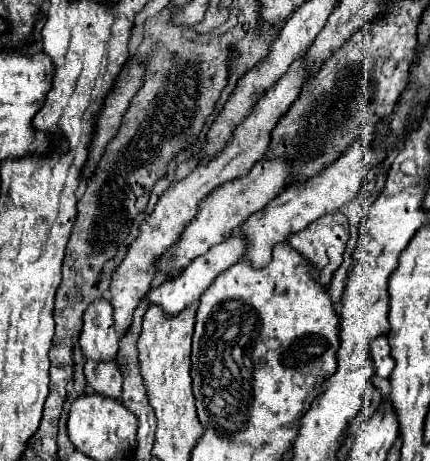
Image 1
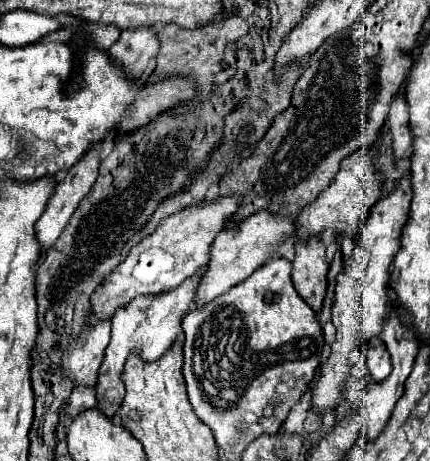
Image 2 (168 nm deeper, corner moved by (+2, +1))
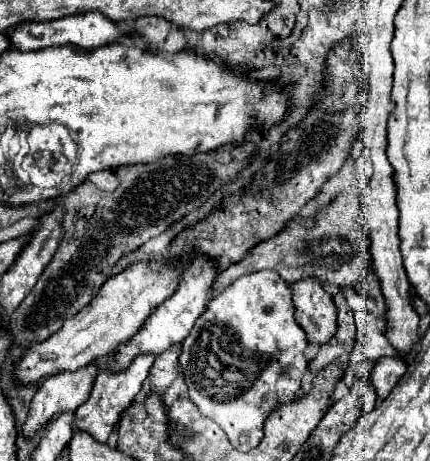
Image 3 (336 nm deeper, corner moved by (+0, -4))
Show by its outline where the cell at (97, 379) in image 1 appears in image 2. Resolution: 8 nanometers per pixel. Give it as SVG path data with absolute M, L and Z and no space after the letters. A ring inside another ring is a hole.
M91 387L91 389L73 389L67 413L71 417L75 417L81 411L91 409L91 407L95 407L95 387Z

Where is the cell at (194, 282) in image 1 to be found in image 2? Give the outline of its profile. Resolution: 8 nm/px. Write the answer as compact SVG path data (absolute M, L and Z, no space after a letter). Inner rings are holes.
M203 273L195 275L193 279L183 281L179 289L173 289L171 293L159 293L159 297L139 297L139 301L131 301L127 309L117 309L113 315L113 329L111 329L111 343L105 351L105 361L99 371L97 379L97 407L107 415L113 417L117 409L123 403L123 379L121 371L131 351L137 351L145 361L159 359L175 341L177 333L181 331L181 319L191 311L191 301L195 297L195 285L199 285L199 277Z

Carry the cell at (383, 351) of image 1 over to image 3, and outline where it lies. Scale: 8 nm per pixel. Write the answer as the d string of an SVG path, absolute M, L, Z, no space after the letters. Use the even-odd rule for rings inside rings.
M401 358L379 360L371 372L371 380L377 390L377 396L387 398L391 394L393 386L397 386L399 378L405 374L405 370L407 370L407 364Z

